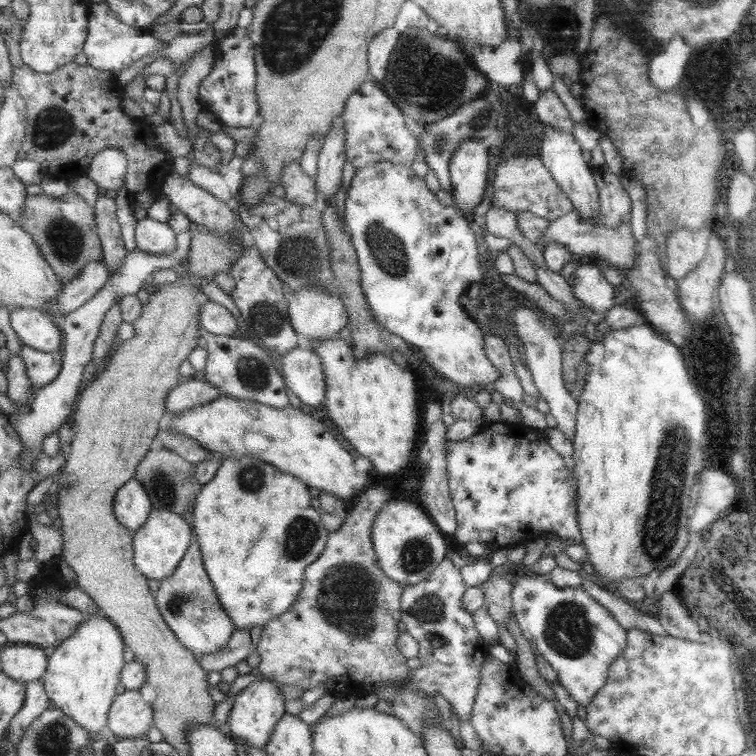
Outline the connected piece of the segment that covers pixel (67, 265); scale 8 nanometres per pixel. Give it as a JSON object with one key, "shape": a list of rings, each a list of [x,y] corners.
{"shape":[[[74,192],[64,197],[51,197],[47,194],[27,195],[23,216],[18,220],[40,246],[41,254],[63,285],[73,283],[92,262],[104,260],[102,245],[96,221],[95,210],[85,200]]]}

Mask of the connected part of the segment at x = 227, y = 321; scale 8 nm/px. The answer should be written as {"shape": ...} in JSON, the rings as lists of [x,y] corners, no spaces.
{"shape":[[[204,300],[201,304],[201,315],[199,315],[200,326],[209,333],[215,335],[226,335],[233,337],[239,332],[235,316],[221,304]]]}

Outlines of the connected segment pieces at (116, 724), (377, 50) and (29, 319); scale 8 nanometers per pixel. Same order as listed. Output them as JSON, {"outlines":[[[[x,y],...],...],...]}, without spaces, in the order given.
{"outlines":[[[[126,689],[116,696],[109,711],[108,726],[121,739],[137,739],[147,736],[154,724],[154,710],[139,690]]],[[[388,28],[382,30],[372,40],[372,44],[369,47],[368,59],[370,64],[371,79],[375,80],[378,84],[385,80],[387,76],[387,66],[389,66],[389,60],[393,56],[393,51],[398,45],[402,32],[399,32],[397,28]]],[[[19,308],[11,312],[10,324],[22,346],[29,346],[41,352],[62,352],[63,331],[43,312]]]]}

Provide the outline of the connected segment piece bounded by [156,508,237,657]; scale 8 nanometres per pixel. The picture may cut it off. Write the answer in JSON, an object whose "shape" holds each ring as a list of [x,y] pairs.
{"shape":[[[193,508],[188,512],[187,520],[193,526],[192,545],[176,572],[169,578],[160,581],[156,599],[161,614],[164,615],[164,619],[172,627],[177,638],[199,657],[203,654],[217,654],[224,650],[237,628],[236,622],[225,610],[205,568],[202,548],[196,538],[196,528],[194,528]]]}

